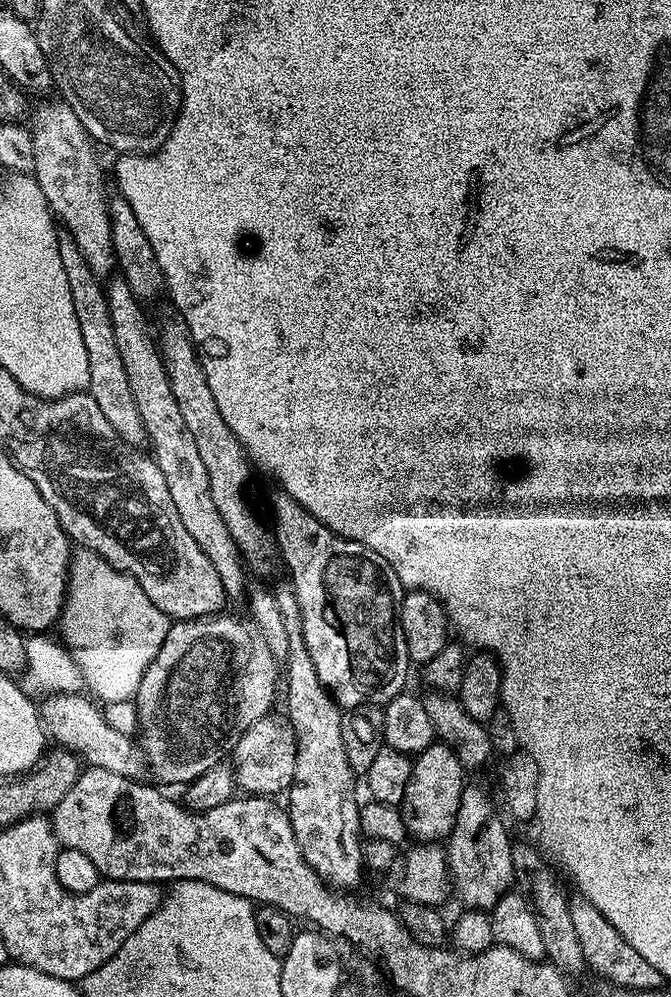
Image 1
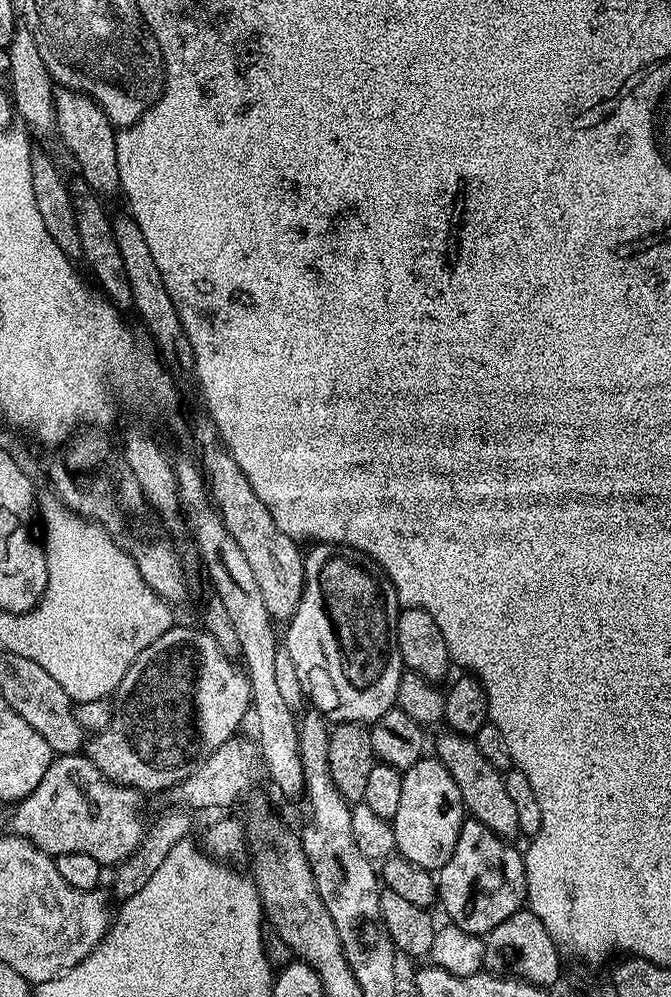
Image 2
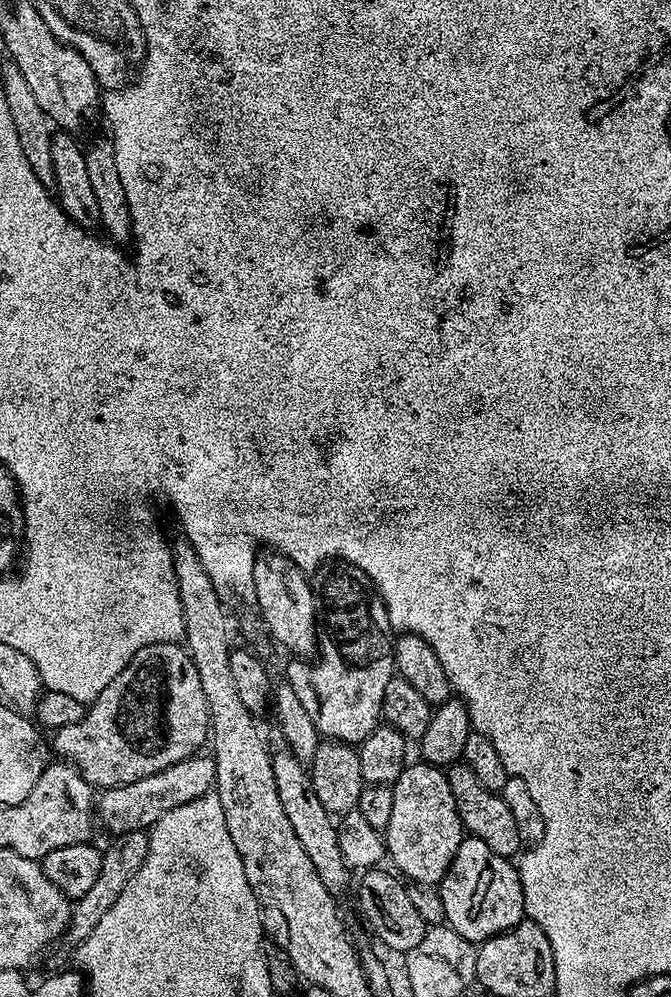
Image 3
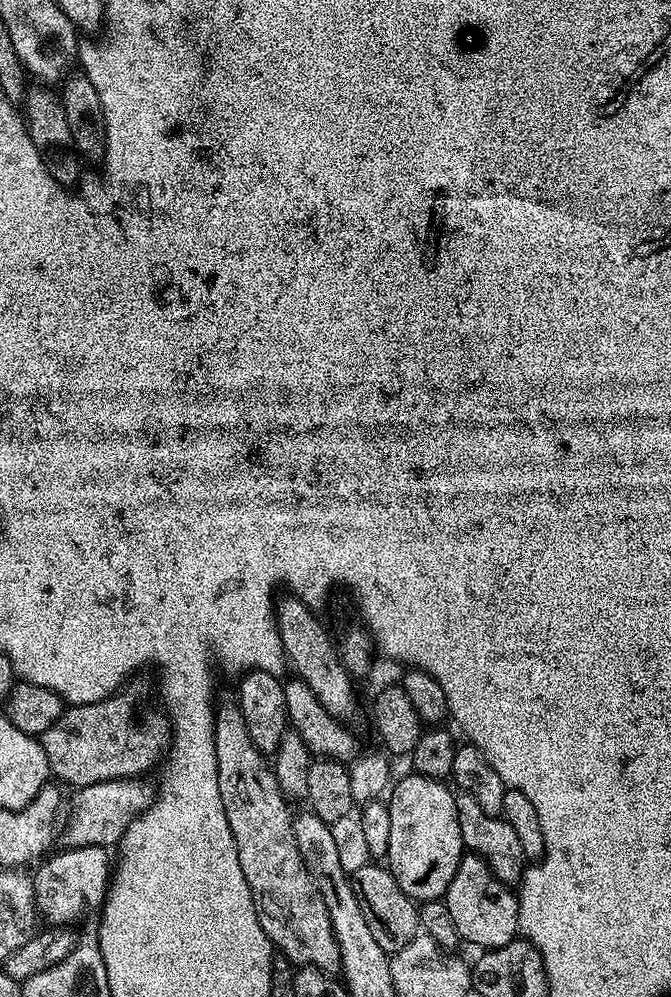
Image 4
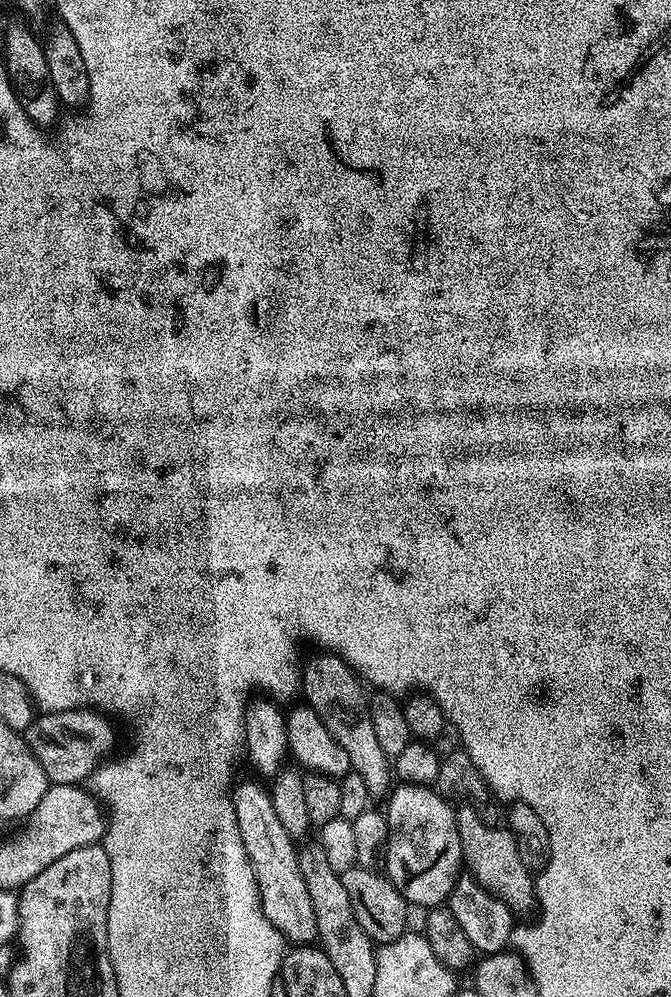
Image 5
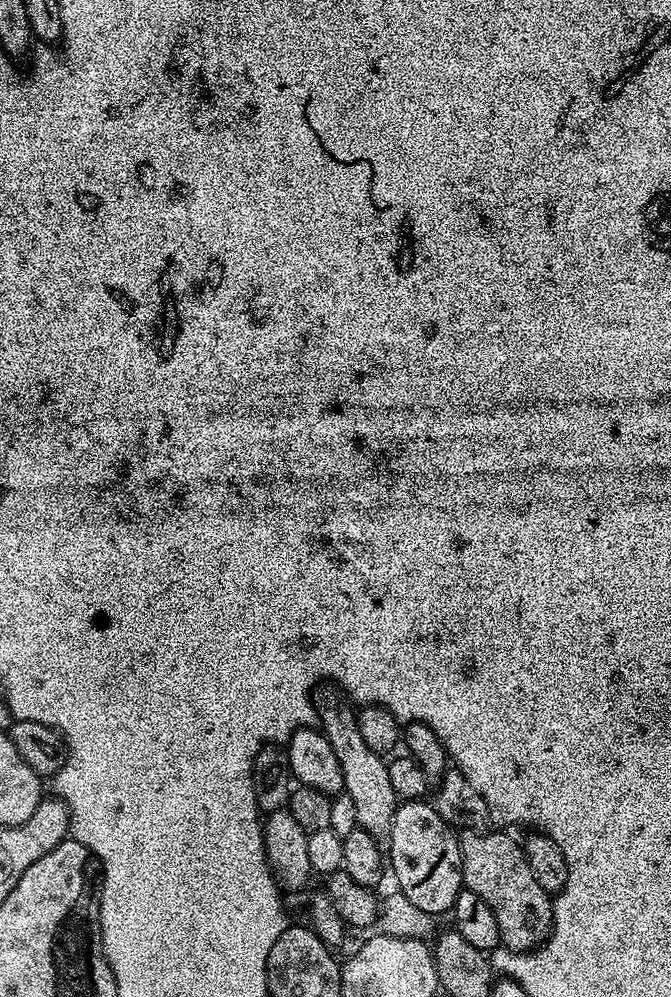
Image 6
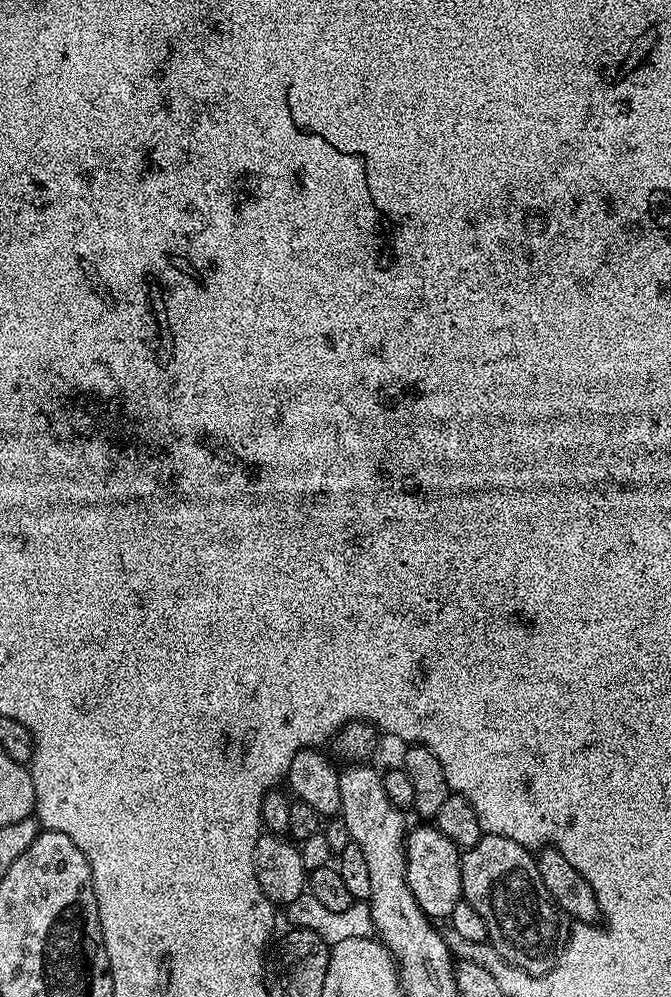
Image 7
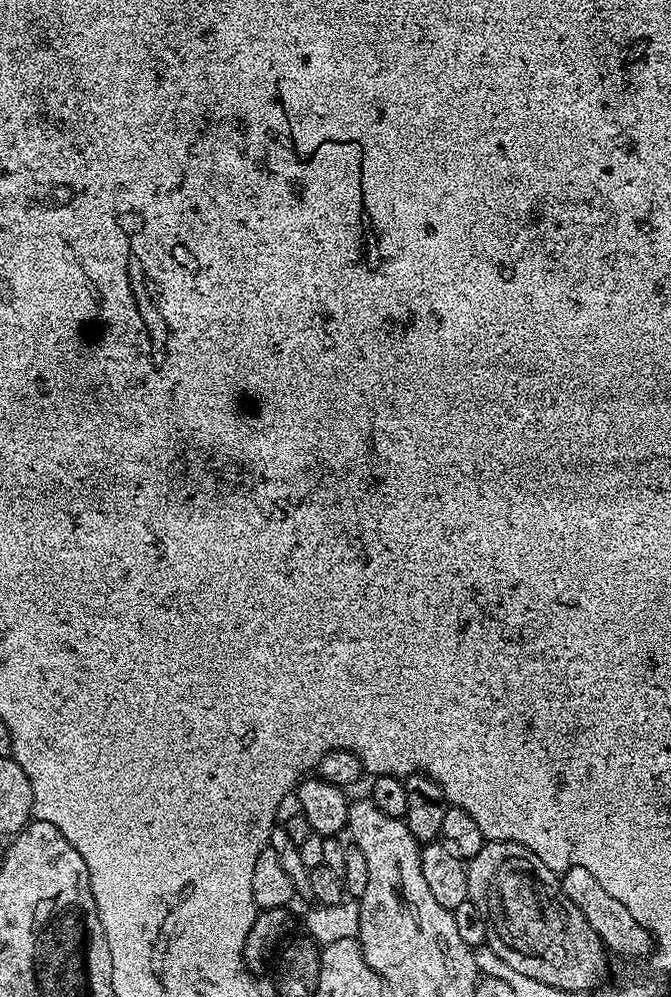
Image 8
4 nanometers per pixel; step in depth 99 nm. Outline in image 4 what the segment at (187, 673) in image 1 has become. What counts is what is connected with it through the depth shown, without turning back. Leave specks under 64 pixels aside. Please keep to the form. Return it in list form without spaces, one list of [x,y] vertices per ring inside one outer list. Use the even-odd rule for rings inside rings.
[[[144,674],[131,677],[121,691],[114,696],[107,696],[105,700],[65,707],[58,722],[54,722],[50,730],[46,730],[38,737],[42,750],[46,750],[49,773],[55,779],[57,776],[61,780],[61,785],[72,784],[73,789],[85,788],[107,780],[143,777],[143,772],[150,771],[155,764],[157,767],[158,761],[168,751],[171,738],[172,725],[154,695],[153,681],[151,684]]]

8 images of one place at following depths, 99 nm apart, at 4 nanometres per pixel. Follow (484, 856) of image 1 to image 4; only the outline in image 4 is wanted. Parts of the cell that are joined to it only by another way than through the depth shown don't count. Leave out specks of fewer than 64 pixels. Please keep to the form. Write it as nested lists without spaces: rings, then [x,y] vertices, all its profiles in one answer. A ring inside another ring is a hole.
[[[465,854],[458,862],[458,870],[454,870],[454,878],[450,882],[447,892],[444,893],[442,901],[449,908],[450,918],[461,941],[469,940],[477,944],[477,949],[487,950],[490,948],[501,948],[518,936],[518,896],[509,885],[503,884],[490,870],[490,866],[480,856]]]

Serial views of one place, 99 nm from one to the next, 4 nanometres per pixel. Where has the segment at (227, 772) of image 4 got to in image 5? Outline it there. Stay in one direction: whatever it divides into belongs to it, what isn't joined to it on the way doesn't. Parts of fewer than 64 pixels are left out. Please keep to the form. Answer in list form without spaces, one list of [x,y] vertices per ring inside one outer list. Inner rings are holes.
[[[255,779],[245,784],[237,783],[232,791],[232,805],[236,807],[238,830],[246,846],[246,854],[258,882],[260,905],[270,918],[270,922],[281,934],[292,942],[312,942],[316,940],[314,906],[310,903],[310,894],[306,891],[306,882],[302,879],[302,870],[298,866],[297,841],[286,834],[278,814],[274,810],[271,791],[264,788]]]

